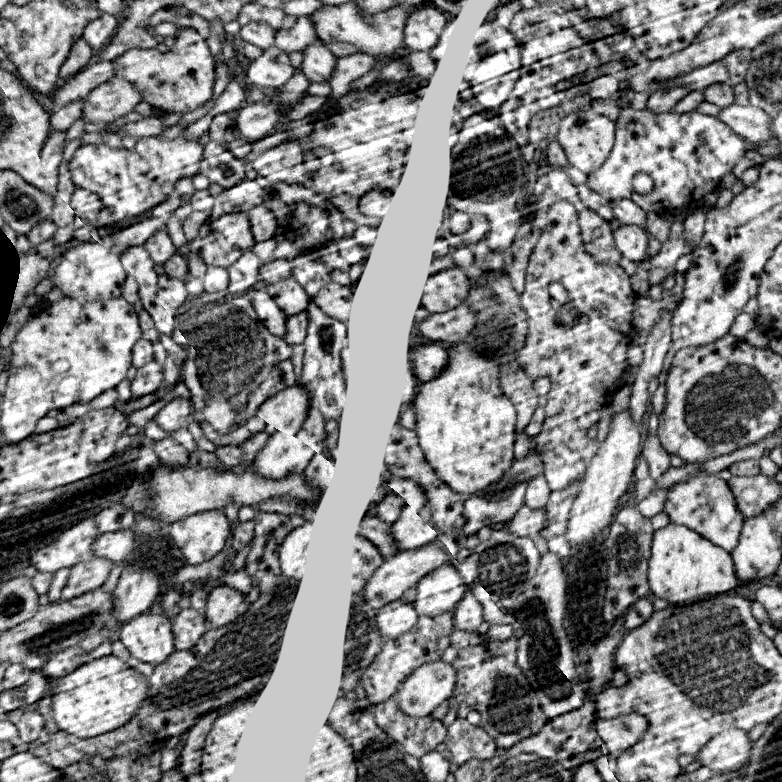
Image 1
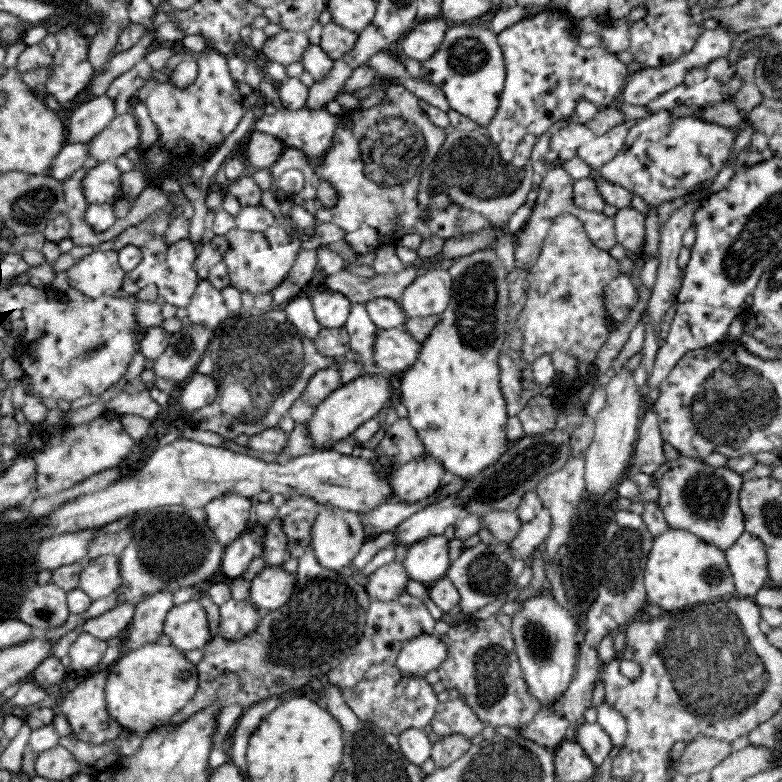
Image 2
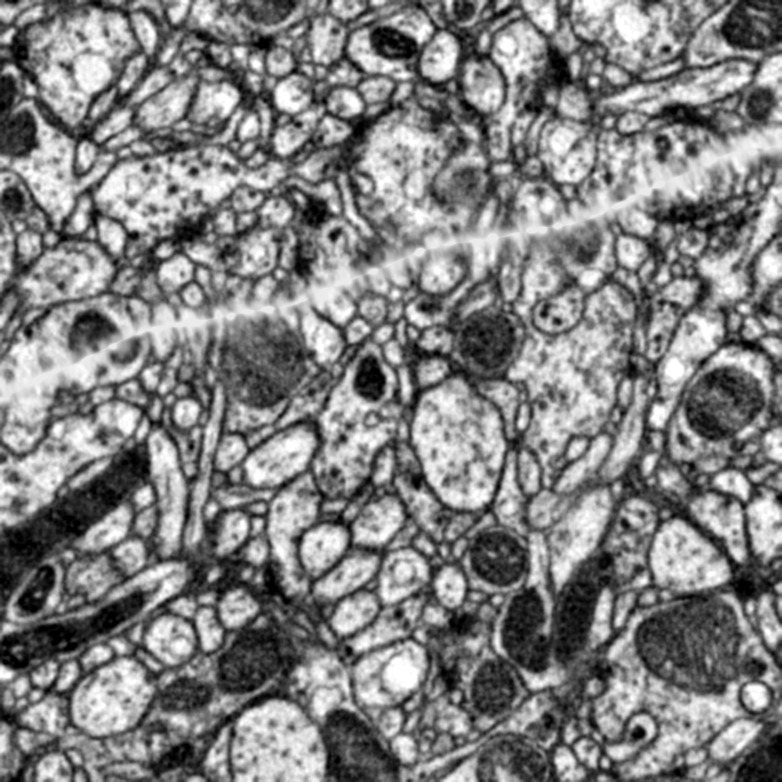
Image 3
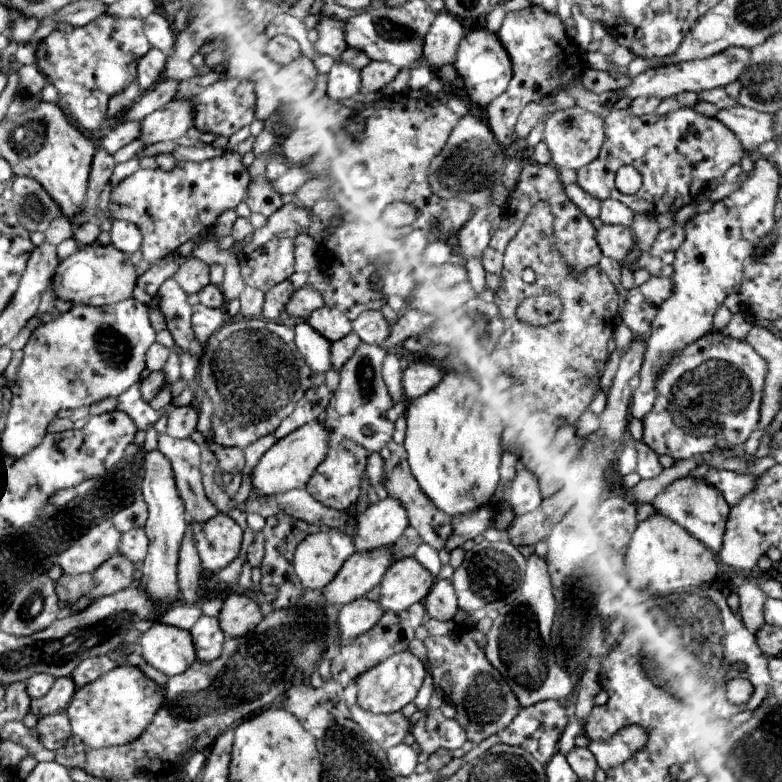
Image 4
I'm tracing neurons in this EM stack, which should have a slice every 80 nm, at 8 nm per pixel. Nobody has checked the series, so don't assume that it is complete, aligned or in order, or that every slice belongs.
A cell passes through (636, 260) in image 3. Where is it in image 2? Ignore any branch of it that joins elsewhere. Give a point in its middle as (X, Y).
(629, 224)

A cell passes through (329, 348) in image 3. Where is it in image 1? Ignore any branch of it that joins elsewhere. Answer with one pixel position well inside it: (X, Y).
(265, 308)

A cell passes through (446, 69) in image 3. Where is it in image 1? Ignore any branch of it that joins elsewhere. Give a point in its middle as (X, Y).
(423, 26)

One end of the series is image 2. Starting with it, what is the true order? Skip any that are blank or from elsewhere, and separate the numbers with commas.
2, 1, 4, 3

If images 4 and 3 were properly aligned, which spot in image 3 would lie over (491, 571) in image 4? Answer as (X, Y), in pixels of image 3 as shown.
(496, 559)

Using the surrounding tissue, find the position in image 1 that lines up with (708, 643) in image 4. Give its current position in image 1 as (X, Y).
(732, 650)

